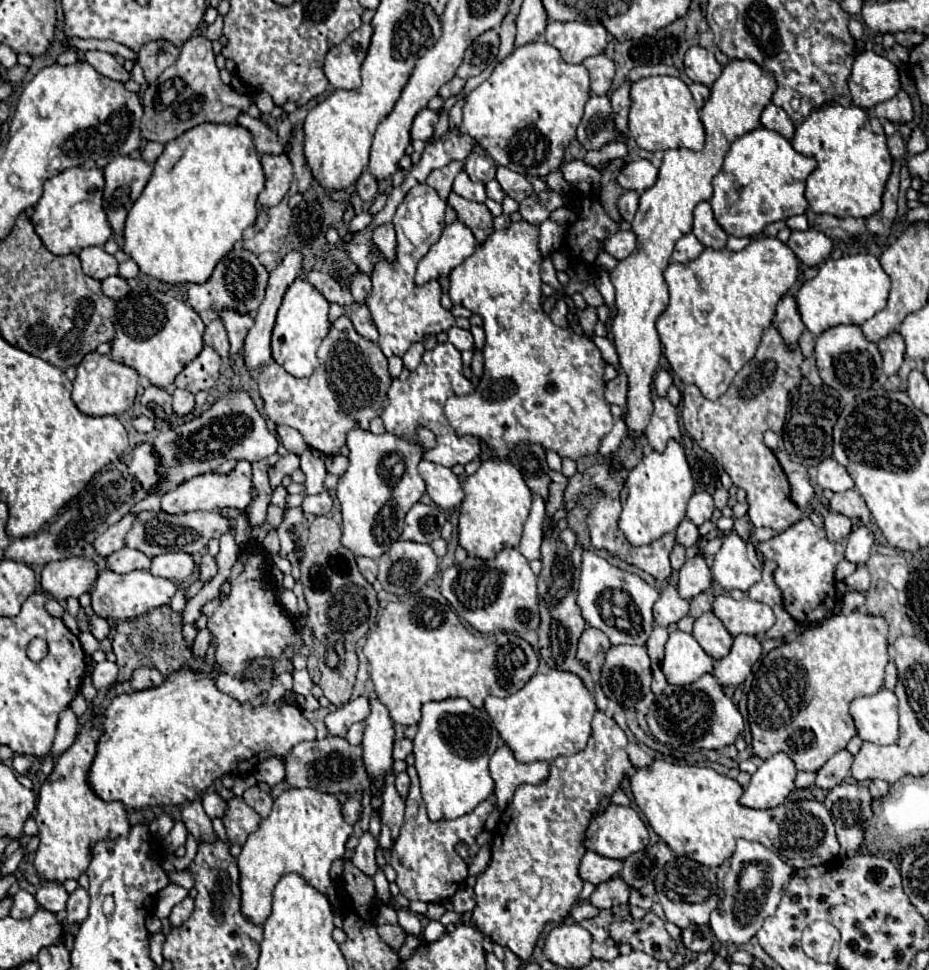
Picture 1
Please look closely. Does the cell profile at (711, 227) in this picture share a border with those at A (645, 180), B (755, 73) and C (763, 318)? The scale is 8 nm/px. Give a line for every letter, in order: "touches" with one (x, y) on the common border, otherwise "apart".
A: apart
B: touches (693, 212)
C: touches (715, 249)

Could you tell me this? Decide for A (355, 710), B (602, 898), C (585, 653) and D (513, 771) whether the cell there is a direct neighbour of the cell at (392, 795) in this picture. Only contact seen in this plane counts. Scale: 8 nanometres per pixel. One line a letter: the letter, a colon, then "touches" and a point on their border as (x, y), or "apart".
A: apart
B: apart
C: apart
D: apart

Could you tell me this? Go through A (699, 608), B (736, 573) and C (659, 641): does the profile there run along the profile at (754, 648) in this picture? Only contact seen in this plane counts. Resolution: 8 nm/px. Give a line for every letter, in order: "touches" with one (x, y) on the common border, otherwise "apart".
A: apart
B: apart
C: apart

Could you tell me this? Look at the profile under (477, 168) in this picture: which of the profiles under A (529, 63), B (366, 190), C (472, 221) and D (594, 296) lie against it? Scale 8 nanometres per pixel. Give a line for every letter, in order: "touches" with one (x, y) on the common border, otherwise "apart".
A: touches (492, 158)
B: apart
C: apart
D: apart

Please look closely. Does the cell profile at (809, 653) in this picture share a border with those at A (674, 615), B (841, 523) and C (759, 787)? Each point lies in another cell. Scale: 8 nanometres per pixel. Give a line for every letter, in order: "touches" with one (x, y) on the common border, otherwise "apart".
A: apart
B: apart
C: touches (785, 753)

